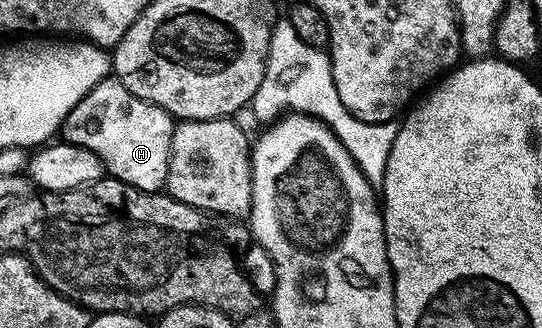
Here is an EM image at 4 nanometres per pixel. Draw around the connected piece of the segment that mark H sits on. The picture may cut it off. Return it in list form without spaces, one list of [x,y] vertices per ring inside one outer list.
[[[107,76],[98,86],[91,88],[91,92],[87,92],[83,100],[79,100],[79,104],[75,104],[75,108],[65,117],[63,138],[73,146],[82,146],[95,152],[108,177],[131,184],[136,190],[156,194],[165,190],[174,125],[173,115],[168,114],[163,108],[136,98],[116,76]]]

